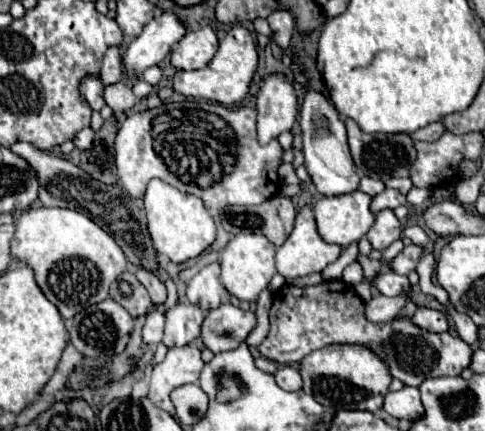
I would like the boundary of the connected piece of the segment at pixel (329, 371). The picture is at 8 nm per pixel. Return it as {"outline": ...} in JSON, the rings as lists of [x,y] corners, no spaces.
{"outline":[[[337,344],[315,350],[305,356],[299,364],[299,372],[303,378],[303,390],[313,396],[319,404],[331,406],[335,410],[369,410],[375,412],[383,406],[383,396],[391,384],[391,374],[387,366],[367,348]]]}

